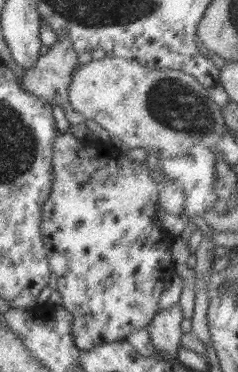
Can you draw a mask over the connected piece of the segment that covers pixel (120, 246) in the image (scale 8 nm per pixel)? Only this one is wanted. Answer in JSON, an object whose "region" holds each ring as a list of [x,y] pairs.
{"region":[[[71,128],[69,131],[57,129],[51,169],[54,181],[51,183],[51,192],[46,202],[42,204],[40,233],[44,240],[44,246],[48,250],[49,259],[47,259],[47,262],[49,263],[49,268],[55,274],[55,278],[57,278],[58,291],[61,294],[61,300],[63,300],[62,306],[73,315],[72,328],[73,336],[75,336],[75,347],[79,350],[87,351],[97,345],[101,345],[101,343],[134,338],[139,330],[145,330],[146,326],[153,320],[153,317],[160,311],[159,298],[165,284],[173,280],[176,273],[171,260],[171,245],[157,215],[159,188],[149,173],[147,162],[131,159],[127,152],[118,149],[111,142],[103,144],[103,141],[98,138],[82,140],[72,133]]]}

